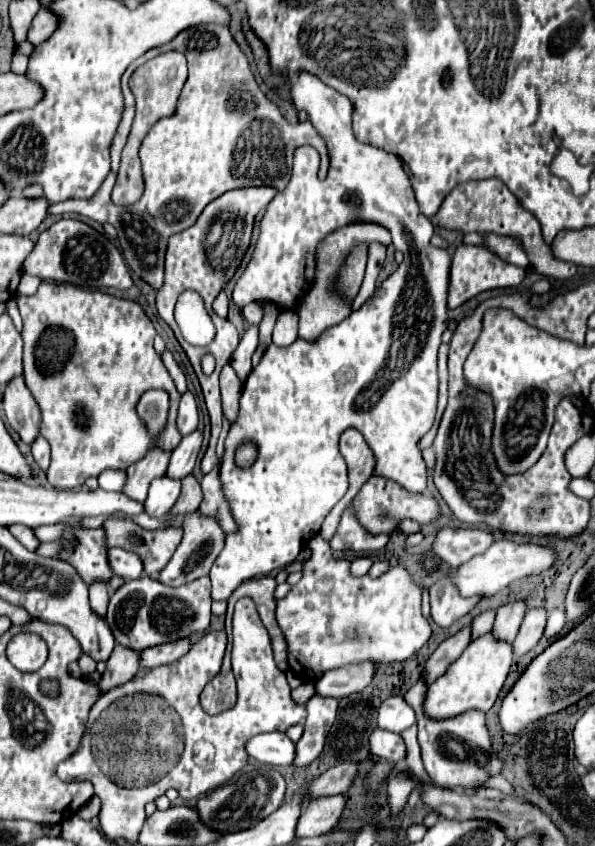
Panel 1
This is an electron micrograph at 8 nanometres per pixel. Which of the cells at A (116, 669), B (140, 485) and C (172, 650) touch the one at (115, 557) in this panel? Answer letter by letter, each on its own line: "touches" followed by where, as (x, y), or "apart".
A: apart
B: apart
C: apart

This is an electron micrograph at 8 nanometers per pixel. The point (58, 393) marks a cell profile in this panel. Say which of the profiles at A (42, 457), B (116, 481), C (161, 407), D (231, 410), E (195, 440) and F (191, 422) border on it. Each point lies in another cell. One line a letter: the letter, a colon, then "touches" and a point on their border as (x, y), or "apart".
A: touches (50, 451)
B: touches (111, 468)
C: touches (167, 412)
D: apart
E: touches (177, 445)
F: touches (176, 417)

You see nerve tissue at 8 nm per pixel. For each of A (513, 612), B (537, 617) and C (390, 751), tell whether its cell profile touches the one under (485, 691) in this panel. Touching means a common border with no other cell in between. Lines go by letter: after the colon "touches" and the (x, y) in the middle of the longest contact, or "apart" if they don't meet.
A: touches (498, 640)
B: touches (512, 649)
C: apart

